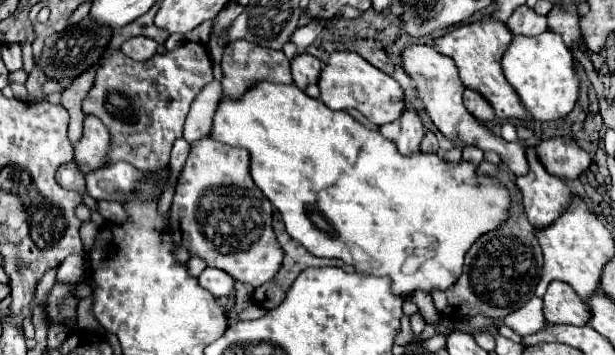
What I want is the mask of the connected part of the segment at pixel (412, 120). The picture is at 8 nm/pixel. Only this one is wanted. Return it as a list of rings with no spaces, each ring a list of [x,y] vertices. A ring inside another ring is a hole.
[[[407,109],[401,117],[401,135],[395,141],[399,153],[403,153],[407,157],[419,153],[423,135],[425,135],[425,131],[423,131],[423,123],[421,123],[419,115],[413,109]]]

